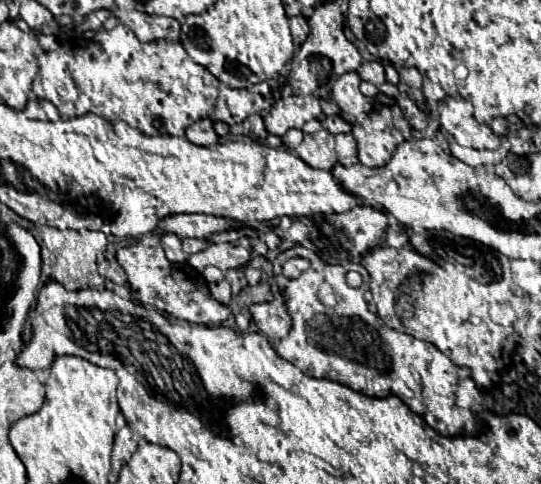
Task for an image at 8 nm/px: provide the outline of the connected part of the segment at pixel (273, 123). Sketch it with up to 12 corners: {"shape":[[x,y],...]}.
{"shape":[[280,97],[264,115],[268,133],[282,137],[320,119],[320,99]]}

